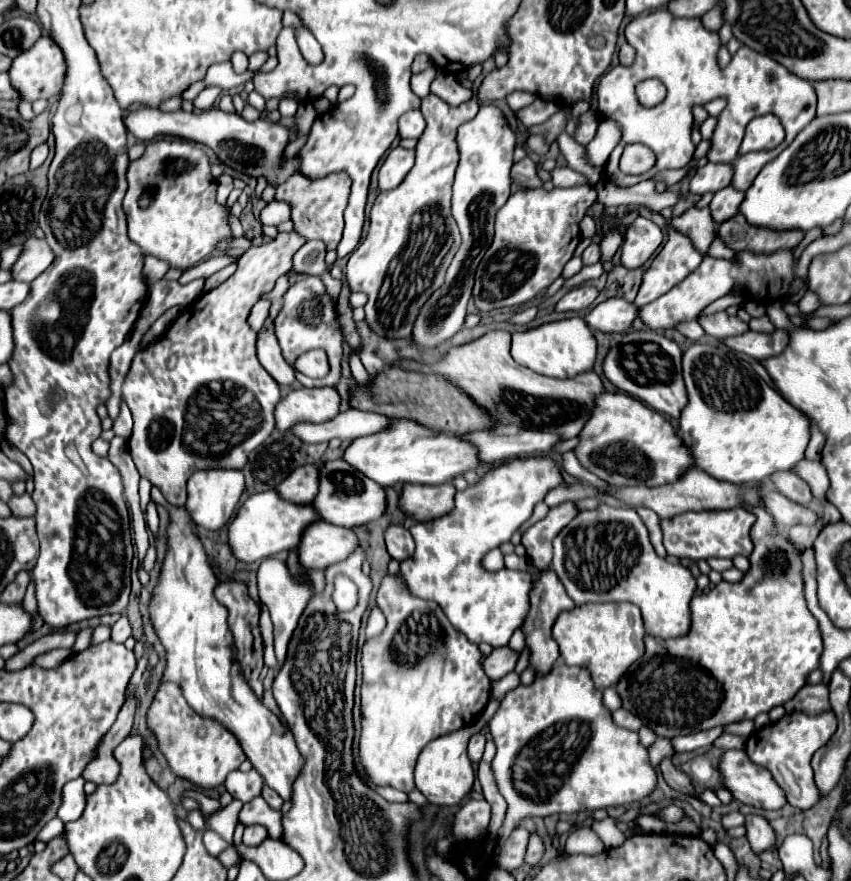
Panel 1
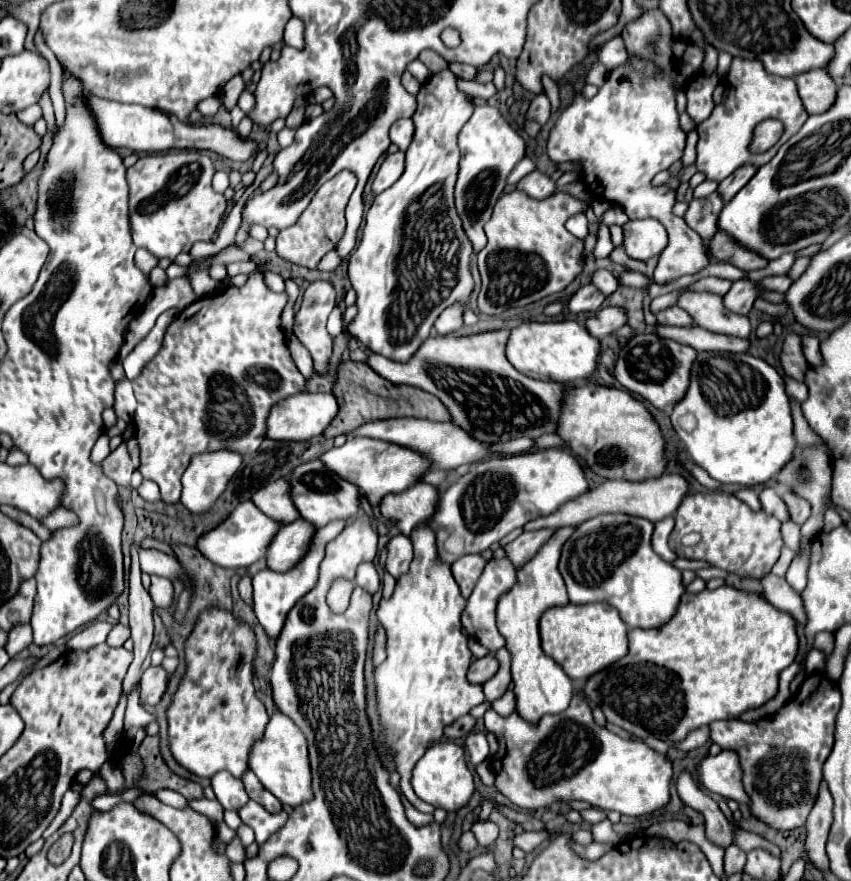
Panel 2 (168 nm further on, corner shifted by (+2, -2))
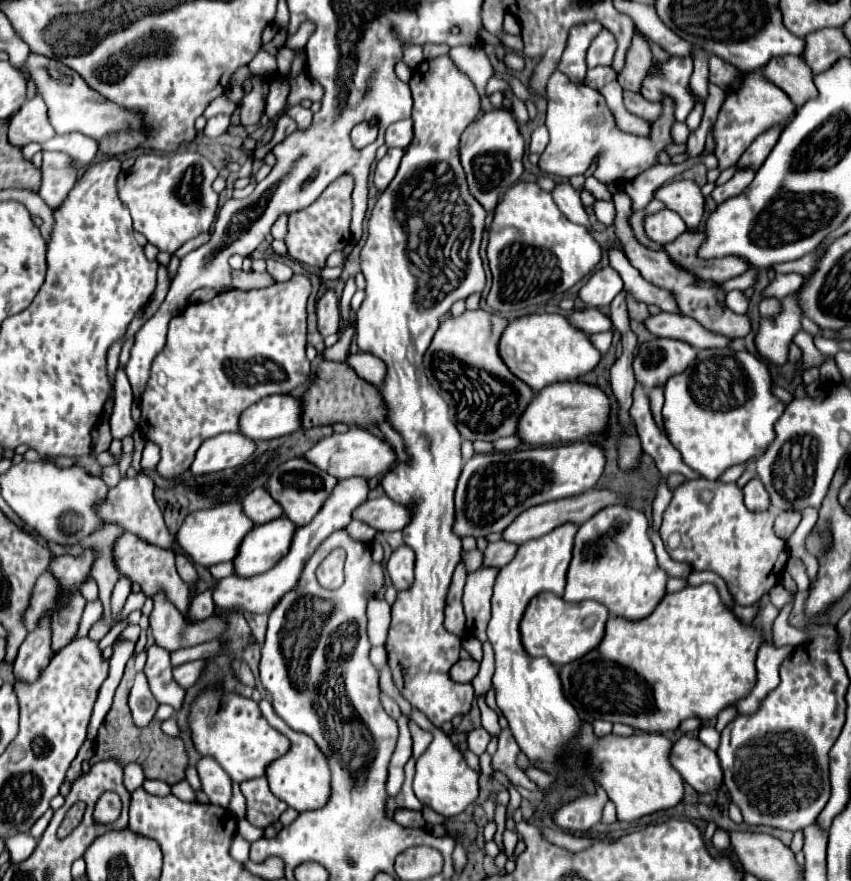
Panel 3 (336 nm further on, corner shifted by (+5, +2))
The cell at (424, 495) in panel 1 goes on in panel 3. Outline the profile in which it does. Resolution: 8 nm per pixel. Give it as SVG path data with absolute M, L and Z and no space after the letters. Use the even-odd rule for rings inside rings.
M380 496L380 498L366 500L364 504L360 504L352 516L354 520L360 520L372 526L374 530L394 532L394 530L402 530L408 524L410 510L406 506L396 504L388 496Z

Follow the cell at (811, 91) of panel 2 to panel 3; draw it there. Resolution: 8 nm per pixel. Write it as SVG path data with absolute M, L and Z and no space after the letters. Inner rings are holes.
M780 56L762 68L762 76L784 90L800 108L808 96L814 96L814 74L800 56Z

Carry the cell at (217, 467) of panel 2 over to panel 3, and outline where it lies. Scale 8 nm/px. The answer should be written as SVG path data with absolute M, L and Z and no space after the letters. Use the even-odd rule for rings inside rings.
M240 432L218 434L202 442L190 470L194 474L208 474L224 468L234 468L246 462L246 456L250 456L254 448L256 448L256 442L248 440Z

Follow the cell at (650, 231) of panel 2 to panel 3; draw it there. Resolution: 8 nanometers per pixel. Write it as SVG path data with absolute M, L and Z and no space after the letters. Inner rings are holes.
M660 210L646 218L646 234L662 246L668 244L668 240L676 240L682 232L686 232L686 224L672 210Z

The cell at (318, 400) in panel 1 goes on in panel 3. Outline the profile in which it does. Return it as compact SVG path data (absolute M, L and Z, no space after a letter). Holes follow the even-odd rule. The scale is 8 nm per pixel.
M288 394L266 396L240 414L240 434L256 442L286 436L300 430L298 416L302 416L300 398Z

